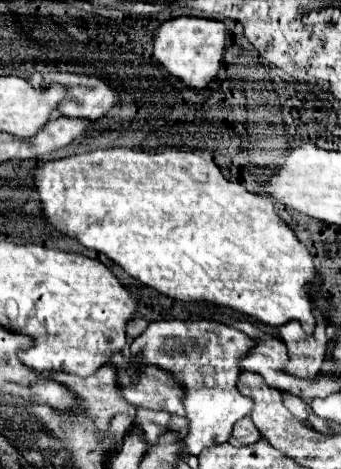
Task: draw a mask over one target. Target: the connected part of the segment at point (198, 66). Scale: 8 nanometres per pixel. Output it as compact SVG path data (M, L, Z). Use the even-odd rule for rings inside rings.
M176 17L164 21L154 39L154 59L186 89L206 89L216 77L222 61L226 27L220 21L200 17Z

